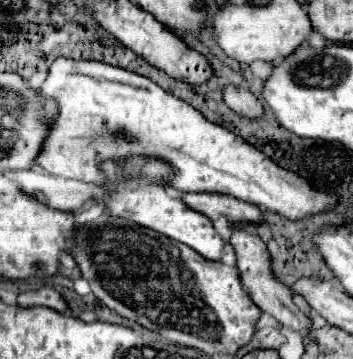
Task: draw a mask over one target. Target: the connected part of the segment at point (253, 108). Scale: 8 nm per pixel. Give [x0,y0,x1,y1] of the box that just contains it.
[224,86,264,118]

